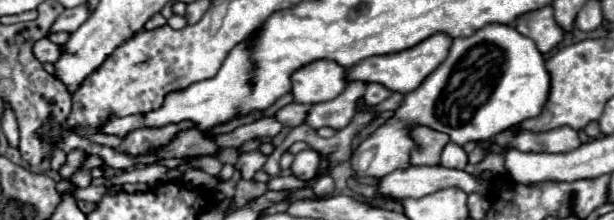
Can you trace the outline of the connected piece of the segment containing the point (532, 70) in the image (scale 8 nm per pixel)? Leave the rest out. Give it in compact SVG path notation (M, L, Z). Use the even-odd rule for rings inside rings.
M488 24L488 26L480 28L480 32L474 32L468 38L452 40L448 58L414 92L404 96L404 102L392 112L392 116L388 116L364 142L360 142L360 146L356 148L356 152L350 158L350 166L352 166L354 174L360 178L368 178L368 176L384 178L394 170L408 168L410 152L420 148L416 144L416 140L410 136L412 128L416 128L416 126L426 126L436 132L446 132L450 136L450 142L454 142L458 146L464 146L466 142L490 140L496 134L504 132L506 128L516 126L522 120L538 116L546 104L548 90L550 90L550 74L544 66L544 58L542 58L540 50L536 48L536 44L510 26ZM358 156L366 156L366 172L360 170Z

